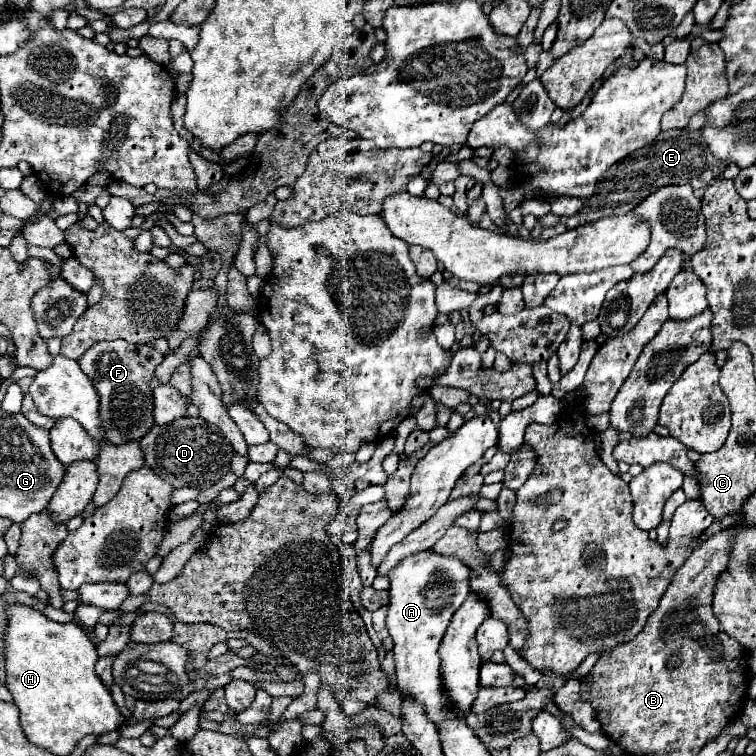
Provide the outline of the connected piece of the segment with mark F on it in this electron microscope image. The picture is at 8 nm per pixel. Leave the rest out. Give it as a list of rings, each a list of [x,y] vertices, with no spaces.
[[[124,339],[98,341],[84,357],[80,357],[80,369],[90,377],[100,395],[100,417],[106,431],[108,443],[126,443],[132,439],[142,439],[152,421],[152,389],[148,381],[154,377],[156,365],[164,359],[160,351],[152,345],[134,345]]]

